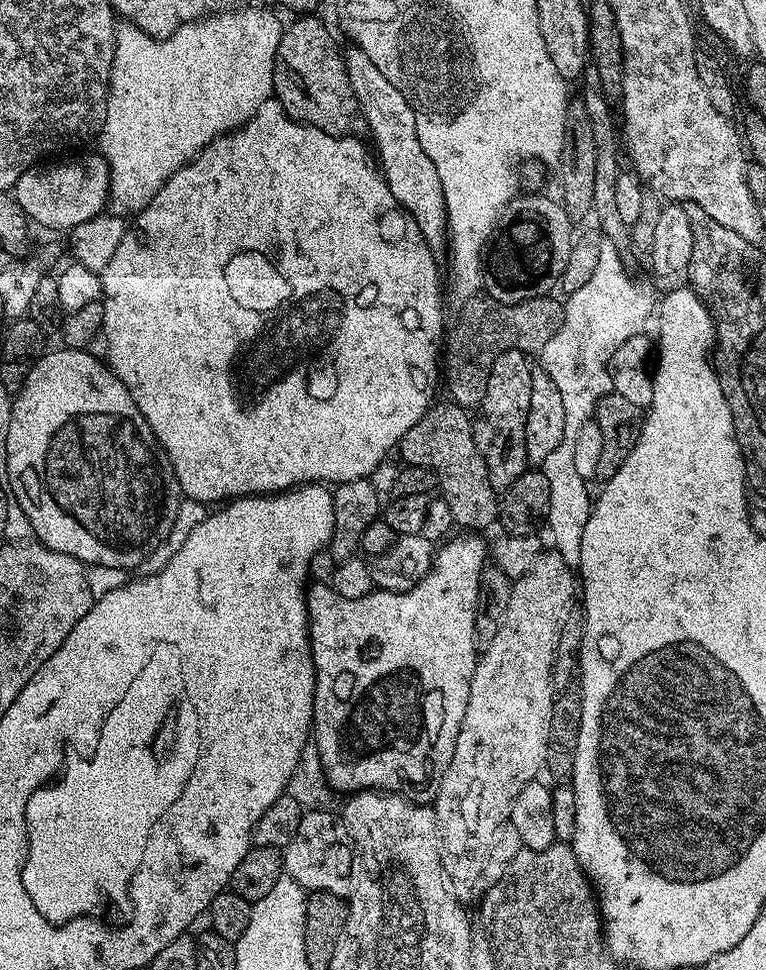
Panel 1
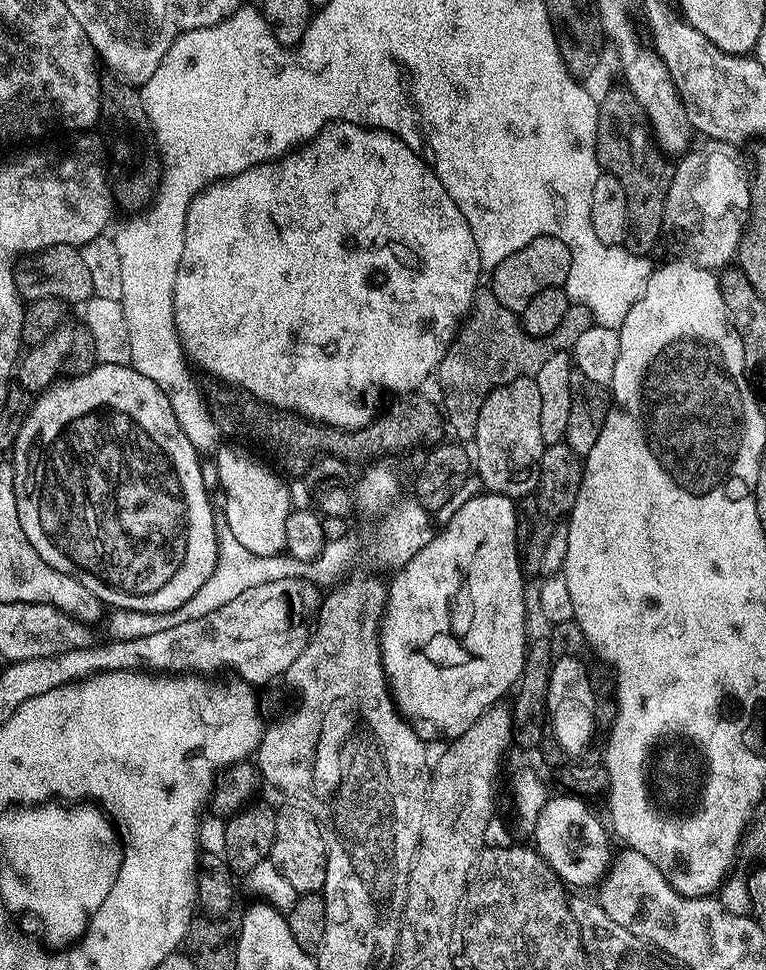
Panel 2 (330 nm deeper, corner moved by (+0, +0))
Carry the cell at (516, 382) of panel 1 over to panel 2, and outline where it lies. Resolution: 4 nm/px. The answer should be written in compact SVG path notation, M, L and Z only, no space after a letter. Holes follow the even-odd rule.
M531 376L516 378L496 388L478 410L474 441L474 472L489 492L519 498L530 496L539 486L539 468L545 442L542 438L542 397L538 382Z

